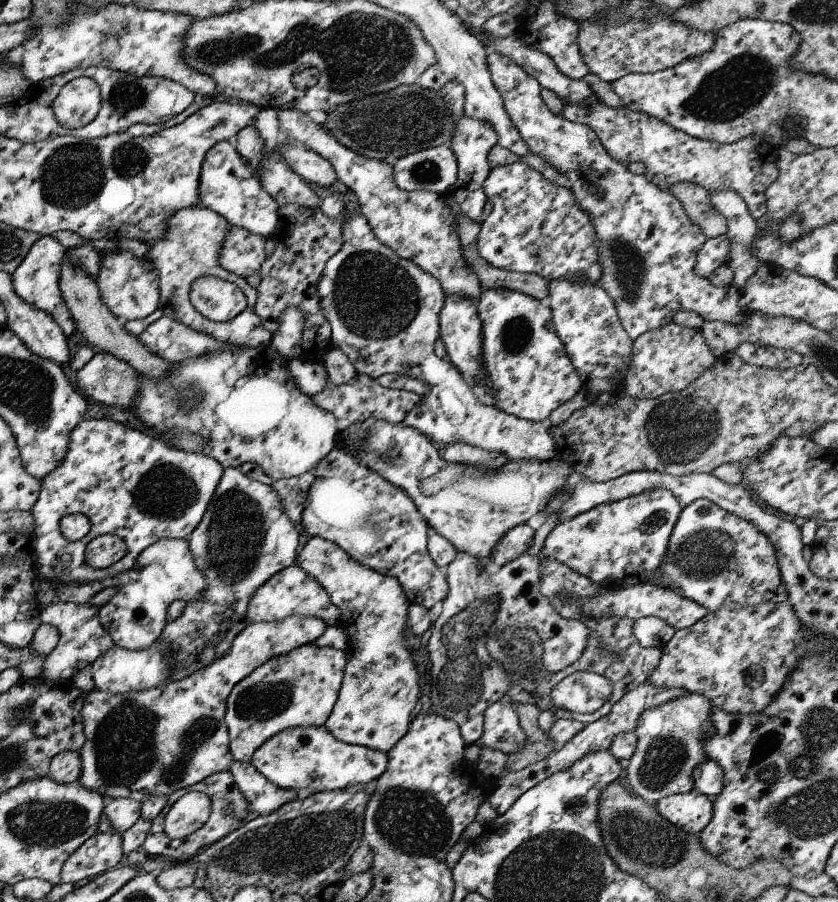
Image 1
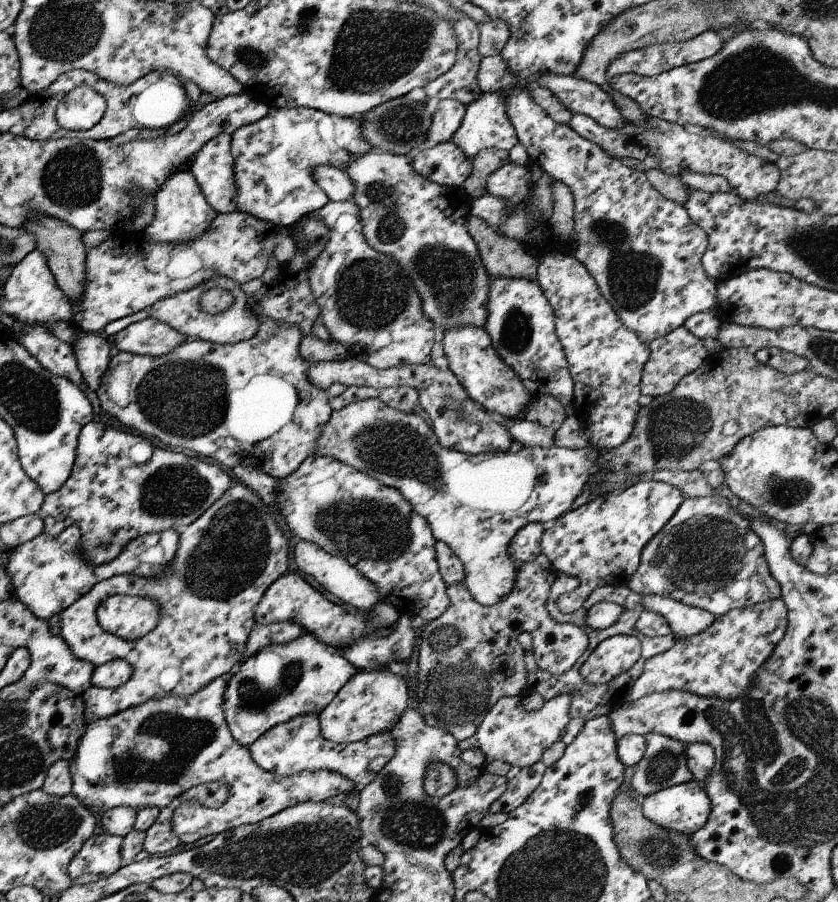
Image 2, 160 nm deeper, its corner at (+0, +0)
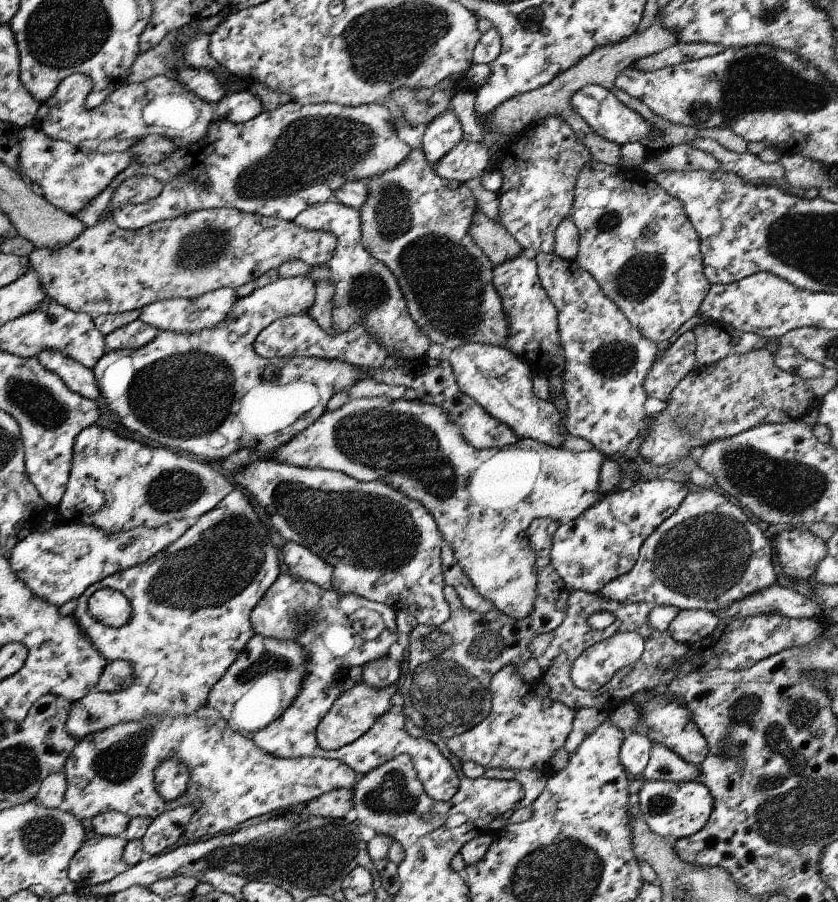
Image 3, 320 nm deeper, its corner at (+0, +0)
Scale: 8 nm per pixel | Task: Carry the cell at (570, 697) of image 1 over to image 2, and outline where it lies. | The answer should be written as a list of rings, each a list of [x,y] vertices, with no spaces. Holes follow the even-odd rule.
[[[561,693],[543,703],[543,706],[536,711],[526,711],[520,703],[521,696],[501,697],[495,701],[487,711],[483,720],[477,725],[475,732],[463,741],[457,741],[456,747],[461,751],[476,749],[484,754],[486,763],[498,760],[506,762],[510,767],[528,767],[540,760],[541,754],[553,744],[561,740],[565,725],[568,723],[571,711],[571,700],[573,693]]]

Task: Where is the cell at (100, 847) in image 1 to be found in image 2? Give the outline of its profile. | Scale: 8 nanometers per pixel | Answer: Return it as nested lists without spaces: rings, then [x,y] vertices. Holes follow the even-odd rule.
[[[107,833],[91,835],[81,848],[73,855],[66,868],[67,876],[73,885],[88,884],[100,878],[113,874],[119,867],[123,866],[120,855],[120,844],[122,837]]]

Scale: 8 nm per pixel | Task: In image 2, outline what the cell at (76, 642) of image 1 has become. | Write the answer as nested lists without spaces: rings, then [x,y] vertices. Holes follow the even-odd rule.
[[[232,479],[230,487],[205,509],[205,512],[178,534],[174,557],[168,562],[164,575],[135,577],[113,575],[94,584],[72,605],[57,614],[60,620],[59,636],[65,641],[75,658],[90,662],[94,667],[115,660],[126,660],[132,668],[131,676],[115,689],[89,688],[81,693],[84,700],[83,718],[88,725],[94,720],[107,718],[129,707],[152,698],[186,697],[201,690],[208,682],[229,673],[237,665],[245,650],[249,631],[254,627],[253,607],[267,587],[287,570],[287,539],[271,520],[267,506],[243,483]],[[113,595],[129,595],[151,599],[160,611],[156,625],[149,633],[127,640],[105,632],[96,621],[95,609],[100,600]]]

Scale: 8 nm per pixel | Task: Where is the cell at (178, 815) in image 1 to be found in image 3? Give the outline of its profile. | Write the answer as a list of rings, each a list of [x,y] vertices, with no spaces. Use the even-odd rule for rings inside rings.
[[[204,704],[193,714],[183,717],[145,717],[140,721],[117,723],[115,726],[90,734],[77,742],[69,758],[64,762],[66,789],[58,809],[72,814],[77,820],[93,818],[95,815],[117,811],[129,818],[147,817],[153,820],[162,812],[174,808],[199,803],[185,825],[187,840],[209,838],[226,828],[233,828],[249,818],[269,814],[279,808],[289,808],[319,797],[333,789],[351,789],[355,784],[355,771],[337,759],[321,757],[279,758],[267,754],[255,746],[251,737],[233,732],[218,712]],[[175,757],[180,765],[189,771],[185,792],[172,801],[163,801],[153,784],[153,769],[159,761]]]

